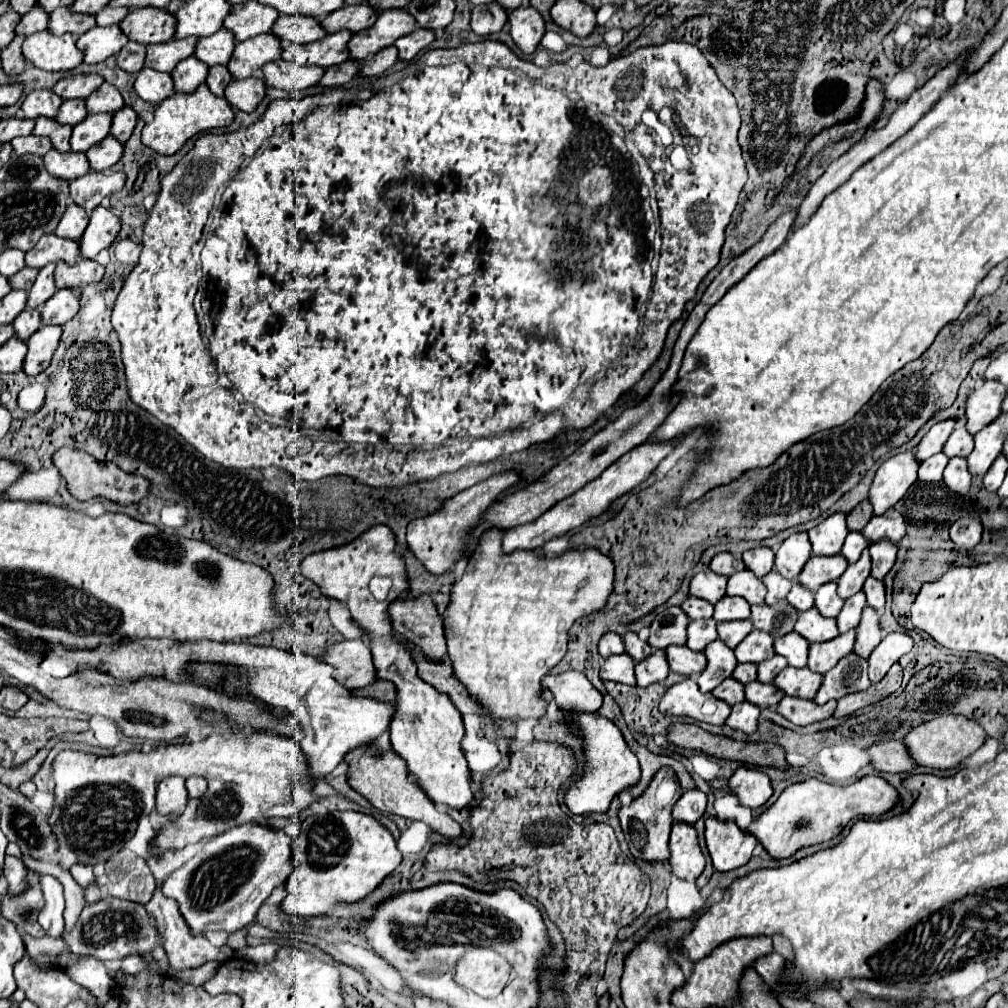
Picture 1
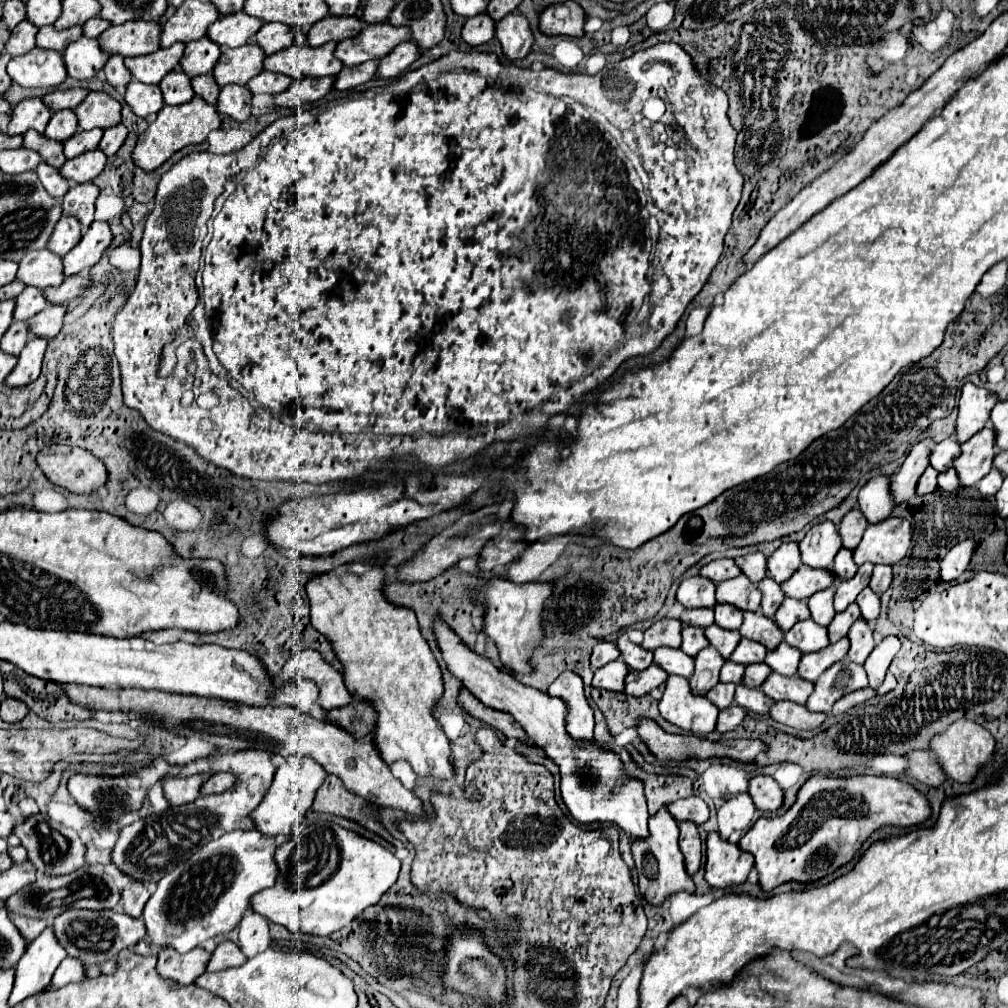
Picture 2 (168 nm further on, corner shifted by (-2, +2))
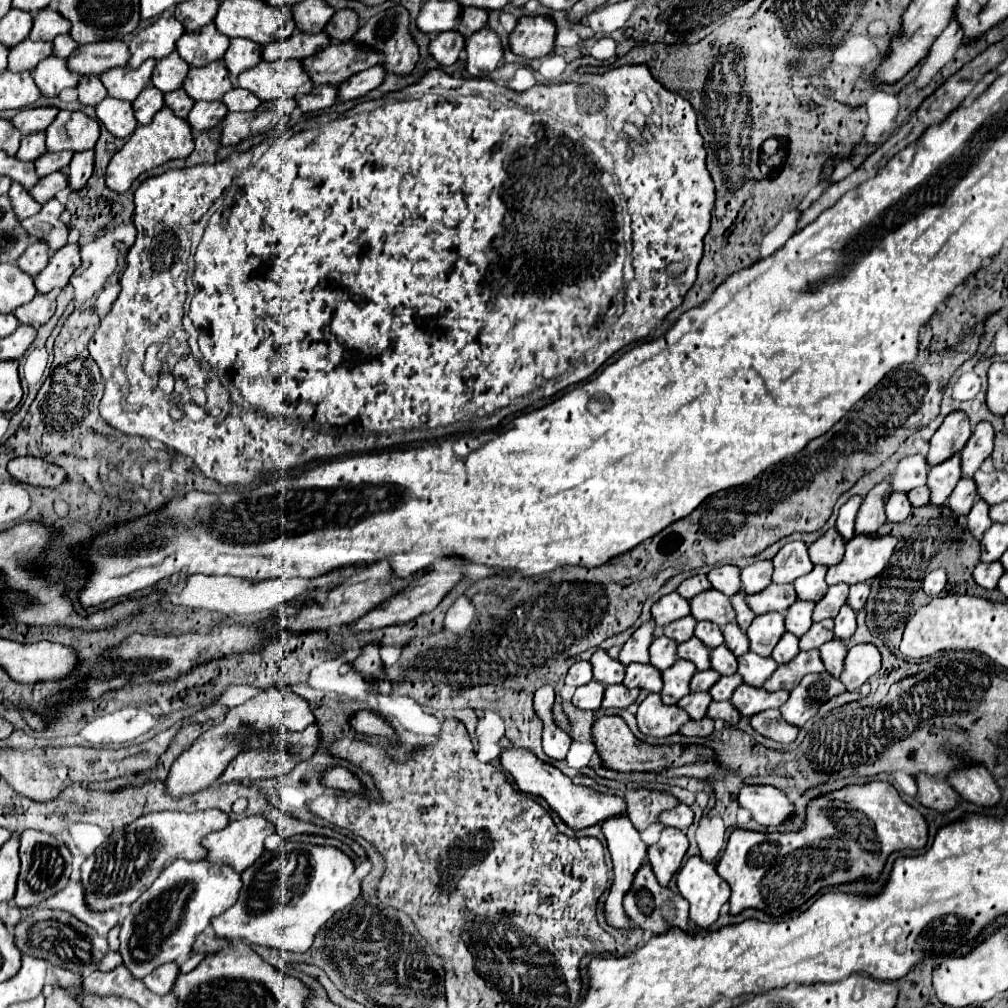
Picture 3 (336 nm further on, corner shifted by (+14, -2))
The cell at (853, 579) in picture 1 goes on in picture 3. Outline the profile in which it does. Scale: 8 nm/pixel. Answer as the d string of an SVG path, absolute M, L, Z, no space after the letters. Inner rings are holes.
M840 583L840 585L830 587L828 593L816 603L812 619L822 621L822 619L828 619L828 617L836 617L836 613L846 603L846 599L848 599L848 585Z

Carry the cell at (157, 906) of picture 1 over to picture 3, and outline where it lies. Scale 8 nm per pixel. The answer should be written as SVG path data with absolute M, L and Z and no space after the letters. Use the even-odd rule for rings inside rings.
M164 963L162 967L154 969L148 977L144 977L144 985L156 995L166 995L168 991L172 991L178 975L180 969L176 963Z

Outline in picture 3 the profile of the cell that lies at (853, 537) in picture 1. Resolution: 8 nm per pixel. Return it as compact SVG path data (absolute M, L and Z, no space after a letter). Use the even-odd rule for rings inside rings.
M816 565L808 575L800 577L794 581L798 599L804 601L820 601L824 597L824 593L828 591L828 583L826 583L826 571L824 565Z

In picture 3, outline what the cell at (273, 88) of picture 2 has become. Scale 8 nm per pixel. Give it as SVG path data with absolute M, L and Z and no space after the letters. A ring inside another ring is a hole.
M234 87L232 91L228 91L222 101L226 103L228 111L254 111L260 107L260 99L252 97L252 93L248 93L246 89Z

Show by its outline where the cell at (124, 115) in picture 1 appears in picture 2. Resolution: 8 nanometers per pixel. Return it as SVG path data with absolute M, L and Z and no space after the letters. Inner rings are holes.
M120 123L120 125L104 131L104 137L102 137L98 149L100 149L106 157L112 157L112 155L122 147L124 139L126 139L126 127Z

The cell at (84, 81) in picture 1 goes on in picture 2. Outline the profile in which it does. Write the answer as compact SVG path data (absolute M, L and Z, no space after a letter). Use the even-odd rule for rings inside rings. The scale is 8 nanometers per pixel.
M68 89L68 91L52 91L42 97L42 101L50 107L52 113L62 109L74 109L88 95L86 89Z

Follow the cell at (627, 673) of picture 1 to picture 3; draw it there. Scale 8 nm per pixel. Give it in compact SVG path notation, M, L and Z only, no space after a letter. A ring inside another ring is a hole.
M590 681L588 685L580 685L580 689L574 691L572 703L580 709L600 709L602 703L602 695L604 695L604 685L600 685L600 681Z

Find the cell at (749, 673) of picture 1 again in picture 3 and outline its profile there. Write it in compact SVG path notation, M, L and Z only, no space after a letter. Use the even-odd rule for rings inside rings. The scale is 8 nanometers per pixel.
M714 669L708 671L698 671L692 681L690 681L690 689L692 691L710 691L710 687L720 679L720 673L716 673Z

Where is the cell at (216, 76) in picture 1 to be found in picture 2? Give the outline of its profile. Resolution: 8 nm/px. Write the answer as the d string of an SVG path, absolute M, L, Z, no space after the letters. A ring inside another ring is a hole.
M208 73L208 75L200 75L200 77L194 77L192 79L192 89L198 97L202 97L206 103L214 105L216 103L216 97L220 93L220 87L216 85L214 77Z

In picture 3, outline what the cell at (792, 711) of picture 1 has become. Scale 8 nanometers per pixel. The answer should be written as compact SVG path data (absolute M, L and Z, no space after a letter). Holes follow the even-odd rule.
M768 709L764 713L758 713L756 717L750 717L750 725L764 737L780 741L780 743L792 743L798 737L798 731L794 725L788 725L778 709Z

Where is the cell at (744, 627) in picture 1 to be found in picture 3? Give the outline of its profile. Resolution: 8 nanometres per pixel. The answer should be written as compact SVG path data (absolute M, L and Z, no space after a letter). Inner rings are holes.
M690 637L684 645L678 645L678 657L692 661L698 671L710 669L710 649L698 637Z

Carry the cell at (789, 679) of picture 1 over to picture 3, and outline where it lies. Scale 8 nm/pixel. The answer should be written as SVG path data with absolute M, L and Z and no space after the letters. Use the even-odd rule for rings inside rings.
M740 685L732 695L732 705L744 717L752 717L766 709L778 709L788 699L788 691L766 691L764 687L752 689L752 685Z

